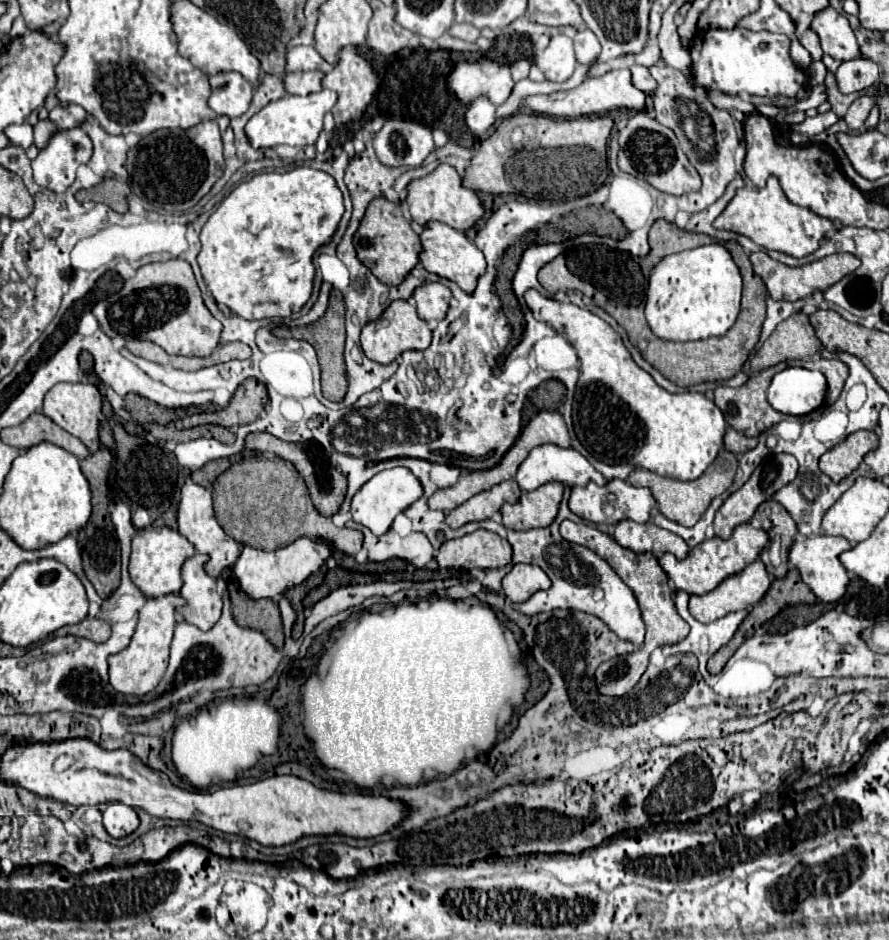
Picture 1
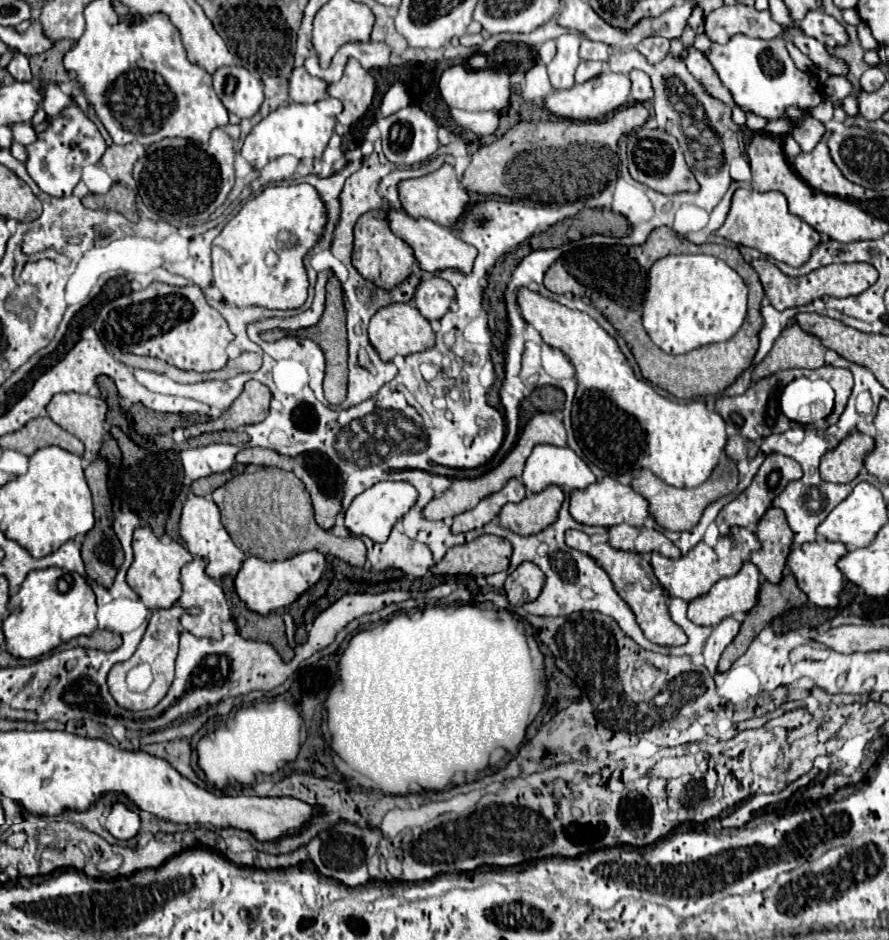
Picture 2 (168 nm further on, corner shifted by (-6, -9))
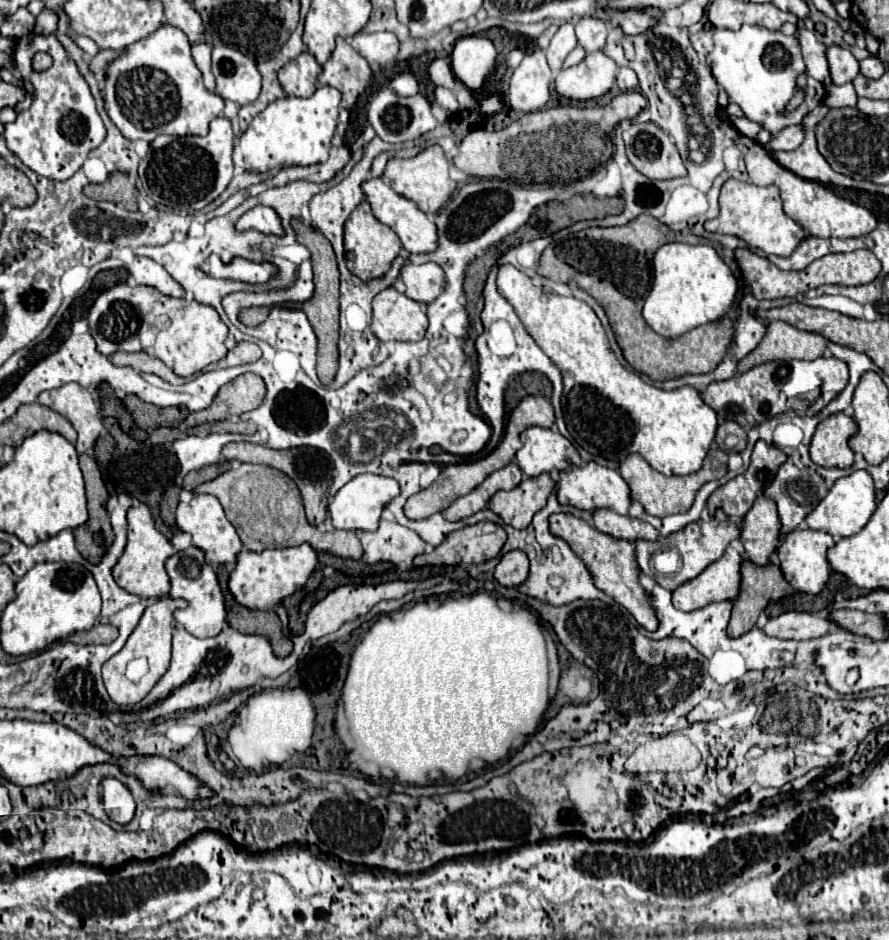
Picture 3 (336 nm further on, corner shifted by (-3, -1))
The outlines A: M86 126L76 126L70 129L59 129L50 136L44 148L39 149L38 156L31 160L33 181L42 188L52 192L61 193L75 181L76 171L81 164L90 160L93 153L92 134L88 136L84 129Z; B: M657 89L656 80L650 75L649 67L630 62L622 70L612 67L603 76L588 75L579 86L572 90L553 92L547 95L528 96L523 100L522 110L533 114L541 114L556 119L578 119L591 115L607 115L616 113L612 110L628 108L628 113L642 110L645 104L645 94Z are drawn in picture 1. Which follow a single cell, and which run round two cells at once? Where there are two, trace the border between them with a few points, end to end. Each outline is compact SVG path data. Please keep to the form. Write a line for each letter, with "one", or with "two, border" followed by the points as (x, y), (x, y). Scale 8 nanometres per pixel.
A: one
B: two, border (628, 66), (631, 83), (645, 93)

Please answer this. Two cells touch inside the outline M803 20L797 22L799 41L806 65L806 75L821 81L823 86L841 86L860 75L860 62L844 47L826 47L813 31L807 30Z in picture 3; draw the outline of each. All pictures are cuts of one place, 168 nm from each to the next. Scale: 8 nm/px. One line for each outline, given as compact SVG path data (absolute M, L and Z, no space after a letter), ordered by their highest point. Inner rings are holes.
M803 20L797 22L799 41L806 65L806 75L821 81L823 86L832 84L829 63L826 56L826 46L818 41L813 31L807 30Z
M826 47L832 84L841 86L850 83L860 75L860 62L855 59L851 51L844 47Z

